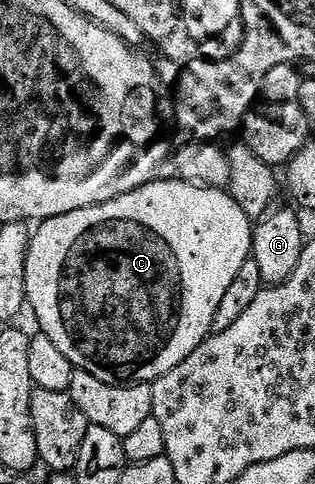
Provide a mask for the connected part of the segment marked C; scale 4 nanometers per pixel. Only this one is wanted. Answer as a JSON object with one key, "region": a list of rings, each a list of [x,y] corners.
{"region":[[[171,180],[148,182],[134,192],[126,192],[109,202],[103,202],[90,208],[82,208],[74,212],[66,212],[57,218],[48,218],[35,227],[31,235],[28,255],[26,256],[26,294],[27,305],[36,313],[39,329],[54,345],[72,362],[78,370],[90,372],[90,376],[98,376],[106,384],[126,386],[137,382],[153,383],[166,372],[178,368],[194,348],[198,348],[213,333],[214,316],[218,313],[218,304],[222,304],[222,296],[230,289],[234,276],[242,269],[242,264],[252,257],[253,219],[238,208],[227,189],[215,190],[212,186],[195,186],[189,182]]]}

